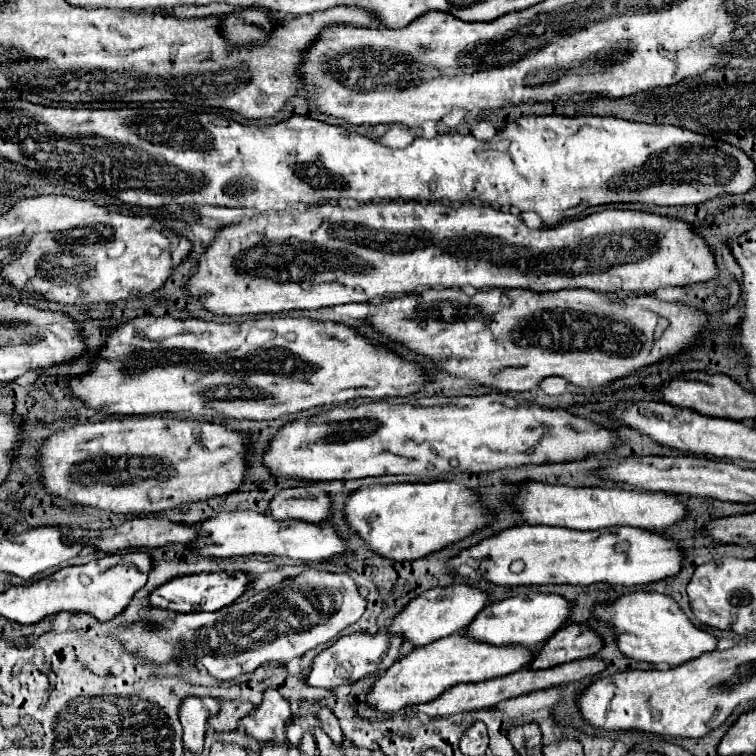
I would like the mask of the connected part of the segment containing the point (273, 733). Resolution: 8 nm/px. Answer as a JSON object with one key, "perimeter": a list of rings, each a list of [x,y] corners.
{"perimeter":[[[268,688],[258,708],[252,714],[244,716],[240,724],[244,726],[246,734],[254,736],[258,742],[286,742],[286,722],[292,716],[288,700],[276,690]]]}

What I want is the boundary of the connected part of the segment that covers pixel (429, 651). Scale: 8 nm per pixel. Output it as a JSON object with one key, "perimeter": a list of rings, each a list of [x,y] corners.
{"perimeter":[[[452,634],[440,638],[432,644],[418,646],[408,656],[402,656],[388,672],[376,680],[374,688],[368,694],[368,704],[380,712],[396,714],[404,706],[430,702],[438,698],[450,686],[462,682],[484,682],[490,678],[514,674],[526,668],[534,658],[534,650],[526,646],[492,646],[488,642],[472,640],[464,634]]]}

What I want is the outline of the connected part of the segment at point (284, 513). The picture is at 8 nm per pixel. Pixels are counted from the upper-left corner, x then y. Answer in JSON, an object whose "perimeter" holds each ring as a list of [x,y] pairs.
{"perimeter":[[[320,486],[318,498],[294,498],[284,500],[280,494],[270,502],[270,516],[276,520],[284,518],[300,518],[308,522],[322,522],[332,516],[332,500],[330,494]]]}

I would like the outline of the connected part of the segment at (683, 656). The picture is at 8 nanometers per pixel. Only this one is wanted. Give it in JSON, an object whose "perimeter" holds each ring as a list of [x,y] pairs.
{"perimeter":[[[630,592],[614,602],[602,604],[596,608],[596,618],[604,624],[614,626],[618,636],[618,648],[634,660],[650,664],[668,664],[680,666],[688,660],[702,656],[704,652],[716,650],[718,638],[700,630],[692,620],[680,610],[680,606],[664,594],[656,592]]]}

